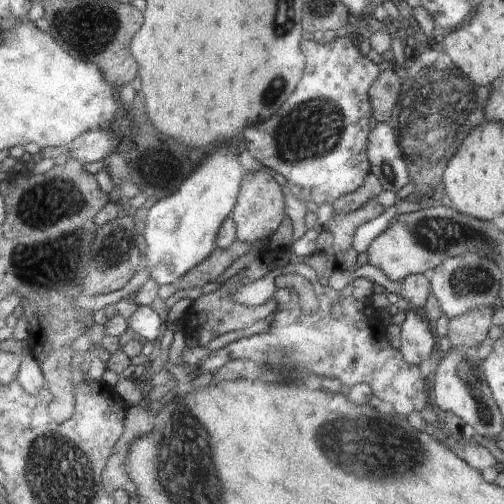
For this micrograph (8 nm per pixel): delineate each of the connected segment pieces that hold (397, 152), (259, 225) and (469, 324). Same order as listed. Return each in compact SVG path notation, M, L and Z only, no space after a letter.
M378 123L370 130L366 154L371 164L371 171L384 190L397 193L410 182L410 174L408 174L402 150L398 146L390 124Z
M272 169L250 171L244 178L240 200L233 215L237 222L238 238L248 242L250 248L260 240L268 241L279 230L278 226L282 226L280 222L284 218L284 194L281 188L274 179Z
M480 306L458 318L450 319L447 335L451 348L479 346L492 326L493 311L492 307Z

